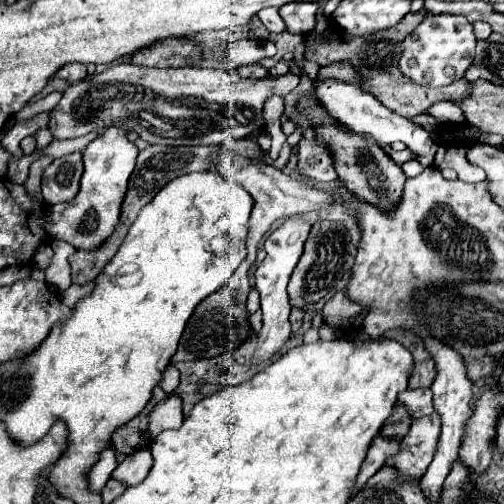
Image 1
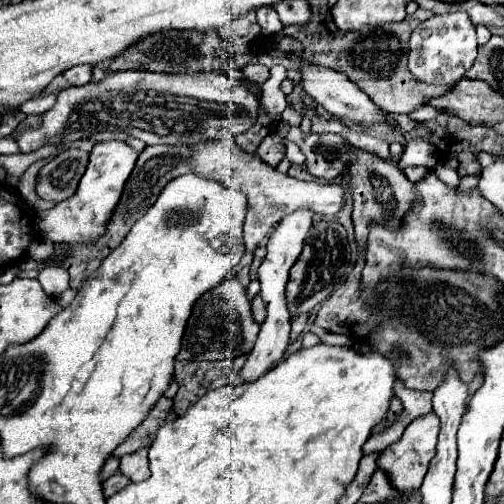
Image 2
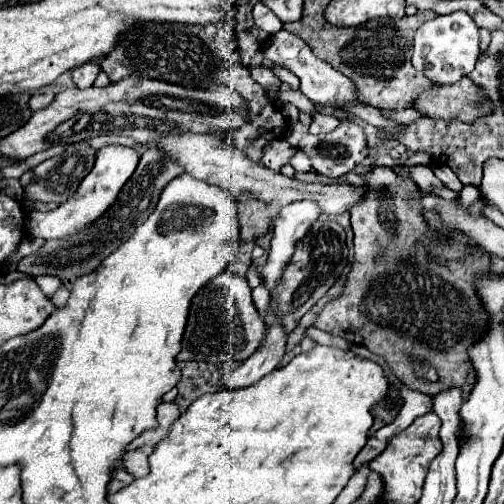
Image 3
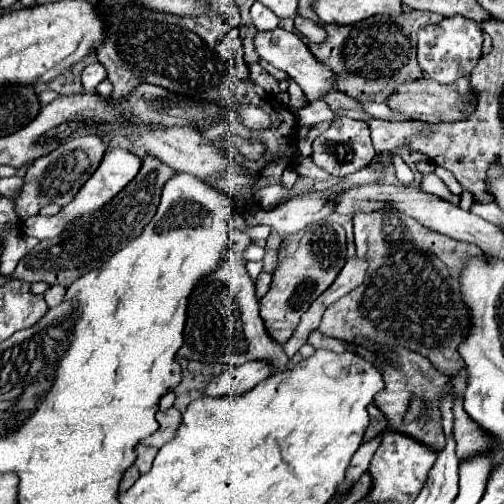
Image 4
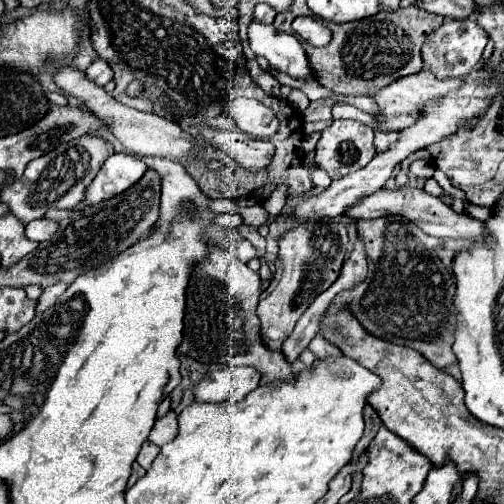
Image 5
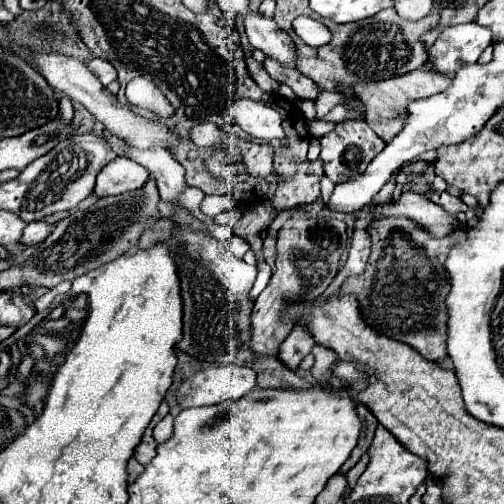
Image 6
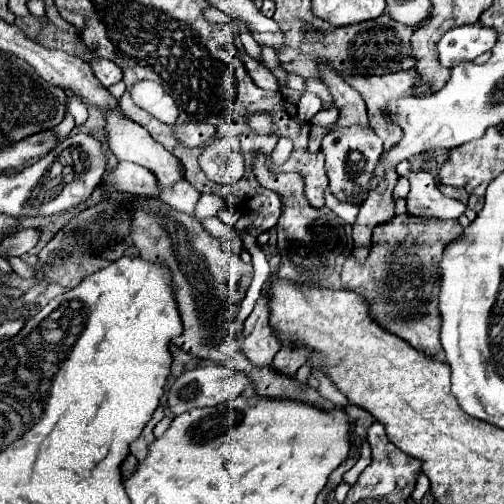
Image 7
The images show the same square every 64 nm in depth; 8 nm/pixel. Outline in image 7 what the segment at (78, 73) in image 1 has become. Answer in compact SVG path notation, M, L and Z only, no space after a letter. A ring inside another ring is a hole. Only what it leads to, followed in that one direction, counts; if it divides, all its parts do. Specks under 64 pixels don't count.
M104 58L94 62L94 72L96 72L96 78L102 82L102 86L106 88L122 80L122 70L114 62L104 60Z

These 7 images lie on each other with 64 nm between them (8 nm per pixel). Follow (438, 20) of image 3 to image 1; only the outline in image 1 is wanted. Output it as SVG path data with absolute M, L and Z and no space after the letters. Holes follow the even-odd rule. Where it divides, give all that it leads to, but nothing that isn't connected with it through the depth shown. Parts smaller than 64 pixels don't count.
M428 14L424 22L406 36L402 46L404 54L400 58L400 70L404 72L404 76L424 86L448 86L452 84L452 80L464 78L464 72L472 64L476 54L476 36L472 24L460 14Z

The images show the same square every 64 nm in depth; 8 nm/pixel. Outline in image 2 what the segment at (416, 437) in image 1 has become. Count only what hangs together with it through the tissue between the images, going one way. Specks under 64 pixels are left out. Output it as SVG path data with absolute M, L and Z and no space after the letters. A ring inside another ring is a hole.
M434 412L418 416L416 420L412 420L408 424L408 428L404 430L402 438L398 442L390 444L378 456L376 464L378 464L378 468L382 468L388 474L388 480L390 480L390 484L394 488L398 488L400 492L414 492L414 490L420 488L420 484L422 484L422 480L426 476L426 470L428 470L428 464L436 454L438 430L440 430L440 420L438 420L438 416Z

